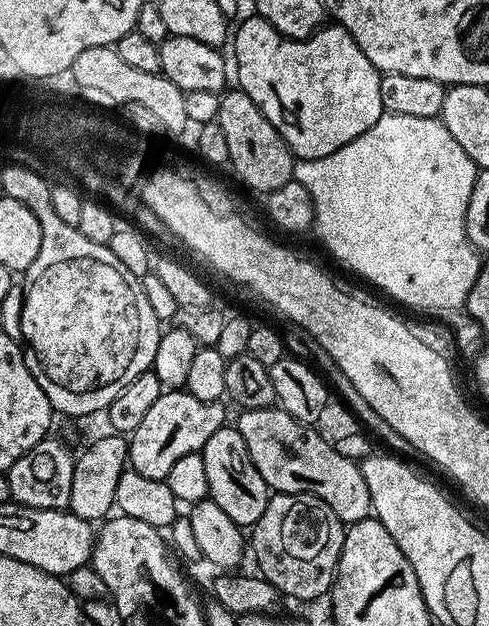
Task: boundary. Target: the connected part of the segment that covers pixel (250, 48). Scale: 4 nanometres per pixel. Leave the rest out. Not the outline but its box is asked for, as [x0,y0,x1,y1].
[234,16,386,159]

